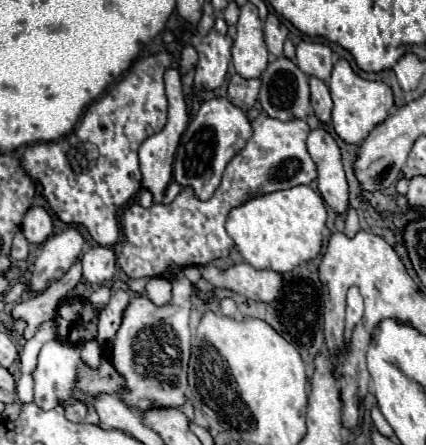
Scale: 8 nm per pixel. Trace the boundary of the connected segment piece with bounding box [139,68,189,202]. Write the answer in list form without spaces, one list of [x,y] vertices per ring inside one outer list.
[[[167,68],[165,70],[165,92],[167,92],[167,102],[169,102],[169,112],[167,112],[167,124],[159,134],[153,134],[151,138],[147,138],[141,148],[139,148],[139,160],[141,160],[141,174],[143,174],[143,186],[153,192],[155,200],[153,202],[163,202],[165,196],[165,188],[171,182],[171,174],[173,174],[173,160],[175,160],[175,150],[181,138],[181,132],[187,128],[187,106],[183,100],[183,92],[181,92],[181,76],[177,72],[177,68]]]

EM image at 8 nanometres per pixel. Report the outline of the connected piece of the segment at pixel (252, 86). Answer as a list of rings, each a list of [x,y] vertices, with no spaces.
[[[233,74],[229,80],[229,98],[231,98],[231,102],[235,102],[235,106],[249,110],[257,100],[259,88],[261,88],[261,82],[257,78],[245,80],[239,74]]]

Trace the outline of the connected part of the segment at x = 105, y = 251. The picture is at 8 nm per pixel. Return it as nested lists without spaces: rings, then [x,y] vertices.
[[[95,246],[81,256],[83,278],[91,284],[103,284],[115,274],[115,254],[111,248]]]

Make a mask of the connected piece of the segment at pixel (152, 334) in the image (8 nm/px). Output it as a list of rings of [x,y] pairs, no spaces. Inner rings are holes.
[[[179,276],[171,282],[171,286],[173,296],[165,306],[153,304],[145,294],[135,294],[123,312],[123,322],[113,342],[111,362],[115,362],[115,368],[125,376],[129,390],[123,394],[123,402],[135,412],[147,410],[151,402],[159,402],[159,406],[181,406],[185,402],[193,284],[185,276]]]

